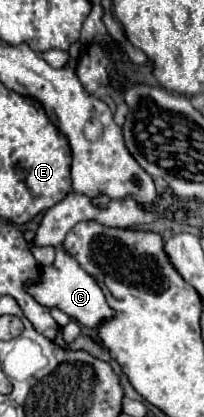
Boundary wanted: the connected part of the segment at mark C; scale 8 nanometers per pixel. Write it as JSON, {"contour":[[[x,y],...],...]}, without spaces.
{"contour":[[[57,248],[57,258],[55,258],[55,266],[51,268],[41,268],[39,270],[41,282],[37,286],[31,286],[29,292],[35,296],[35,300],[47,308],[59,308],[63,310],[69,318],[73,318],[75,322],[87,326],[87,328],[99,328],[99,324],[103,320],[111,320],[115,318],[115,310],[107,304],[107,298],[101,290],[101,286],[95,282],[95,278],[91,274],[87,274],[79,262],[67,254],[63,248]]]}

